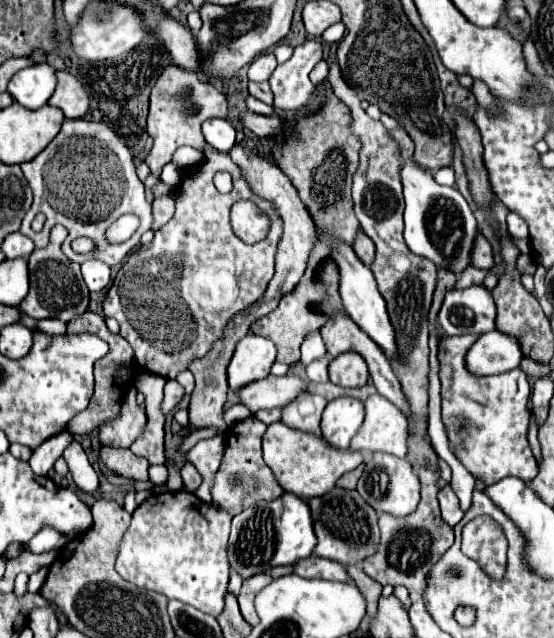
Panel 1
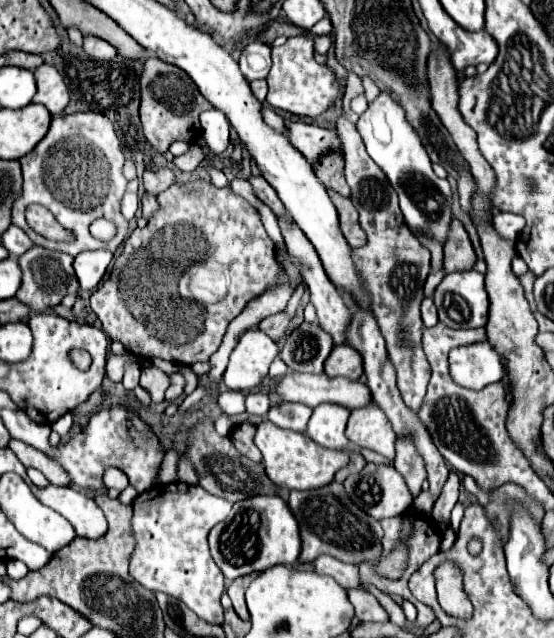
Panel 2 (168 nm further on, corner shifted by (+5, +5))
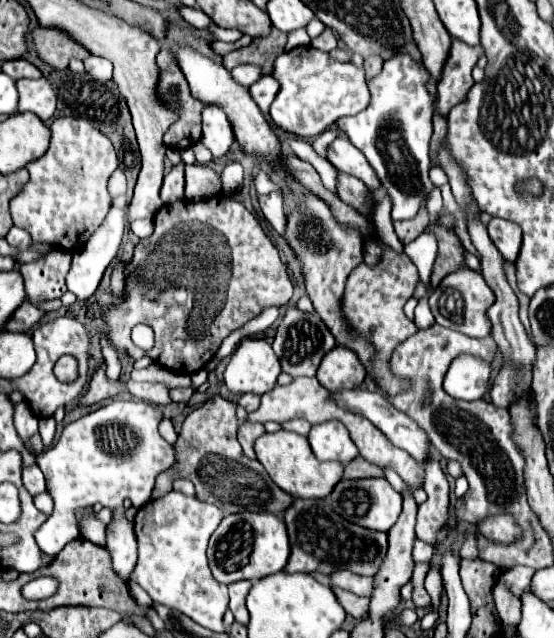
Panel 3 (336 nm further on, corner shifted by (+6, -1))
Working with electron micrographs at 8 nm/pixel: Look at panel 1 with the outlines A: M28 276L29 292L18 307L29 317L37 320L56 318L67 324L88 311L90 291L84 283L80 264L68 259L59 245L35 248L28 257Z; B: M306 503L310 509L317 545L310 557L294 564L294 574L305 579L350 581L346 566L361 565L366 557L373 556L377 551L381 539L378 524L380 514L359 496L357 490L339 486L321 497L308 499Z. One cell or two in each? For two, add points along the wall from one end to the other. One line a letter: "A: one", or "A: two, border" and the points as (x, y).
A: one
B: two, border (311, 554), (325, 556), (346, 565)

